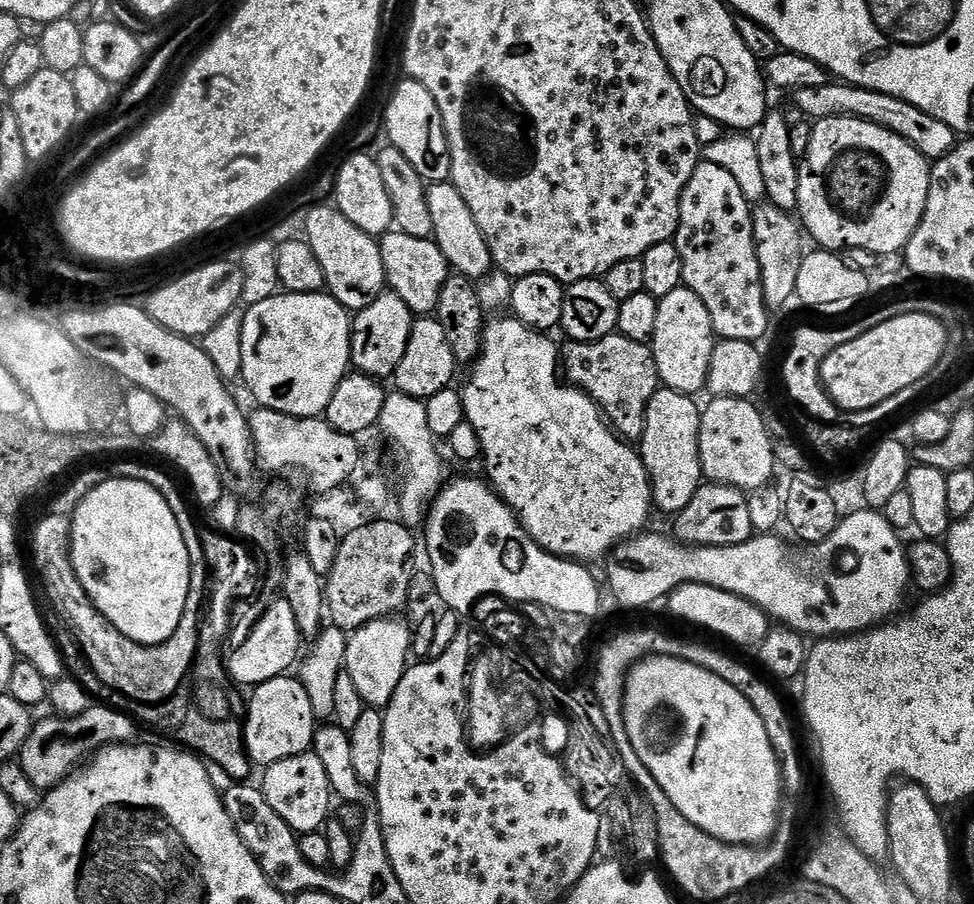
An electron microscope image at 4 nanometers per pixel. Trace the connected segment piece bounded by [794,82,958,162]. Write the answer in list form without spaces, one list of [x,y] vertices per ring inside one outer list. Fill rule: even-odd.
[[[829,82],[826,86],[798,90],[794,94],[794,102],[801,108],[804,117],[812,122],[843,116],[874,122],[874,126],[882,126],[890,130],[890,134],[898,134],[898,138],[910,142],[910,146],[917,148],[929,162],[942,159],[958,143],[958,134],[946,126],[942,118],[934,118],[934,114],[926,114],[926,110],[918,110],[918,106],[910,106],[910,102],[902,98],[894,98],[894,94],[882,94],[878,90],[858,88],[854,84]]]

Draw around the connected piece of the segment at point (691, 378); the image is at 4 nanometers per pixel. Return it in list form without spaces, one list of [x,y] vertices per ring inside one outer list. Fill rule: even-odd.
[[[683,286],[666,294],[666,298],[659,301],[658,322],[654,325],[650,347],[661,385],[695,397],[696,392],[703,393],[707,389],[710,358],[718,343],[718,337],[710,322],[710,310],[702,306],[702,298],[698,298],[694,290]]]

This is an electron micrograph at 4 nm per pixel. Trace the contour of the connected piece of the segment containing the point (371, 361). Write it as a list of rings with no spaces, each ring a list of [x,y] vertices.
[[[391,290],[380,293],[370,306],[355,313],[352,322],[352,363],[351,367],[363,376],[377,378],[395,377],[398,362],[402,362],[402,354],[406,354],[406,342],[410,342],[410,330],[414,314],[398,294]]]

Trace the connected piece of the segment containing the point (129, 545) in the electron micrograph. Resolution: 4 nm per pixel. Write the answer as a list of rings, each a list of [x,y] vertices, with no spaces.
[[[105,478],[101,484],[94,486],[90,494],[76,507],[76,513],[72,516],[72,539],[70,541],[70,555],[72,565],[76,571],[78,582],[84,588],[85,594],[91,600],[92,605],[99,610],[119,630],[139,644],[161,644],[178,630],[178,622],[182,622],[182,614],[186,610],[186,598],[190,594],[190,550],[186,550],[186,538],[182,538],[182,529],[178,527],[178,518],[174,518],[174,510],[170,510],[170,502],[154,490],[146,482],[134,482],[133,480],[118,480]]]

